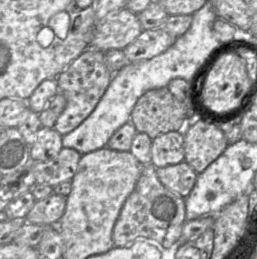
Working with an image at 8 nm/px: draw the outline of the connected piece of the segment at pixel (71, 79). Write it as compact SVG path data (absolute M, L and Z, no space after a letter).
M88 48L82 52L56 77L58 93L65 97L66 105L53 128L62 136L77 128L98 104L113 74L106 66L104 52L93 48Z

